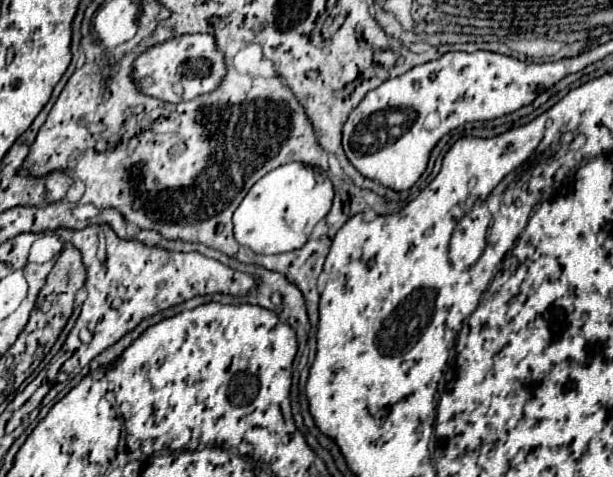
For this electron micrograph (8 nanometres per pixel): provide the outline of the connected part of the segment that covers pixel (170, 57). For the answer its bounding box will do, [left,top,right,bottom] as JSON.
[135,34,227,102]

